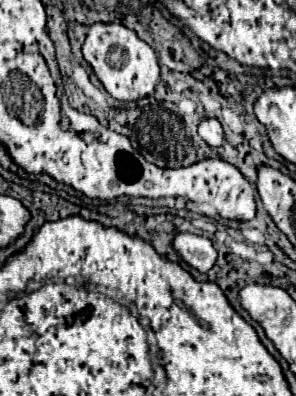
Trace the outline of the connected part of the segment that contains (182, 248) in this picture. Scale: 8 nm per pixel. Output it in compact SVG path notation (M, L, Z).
M190 232L174 234L172 248L186 264L190 264L192 268L196 268L202 274L208 272L216 264L216 258L218 258L218 252L208 238L196 236Z

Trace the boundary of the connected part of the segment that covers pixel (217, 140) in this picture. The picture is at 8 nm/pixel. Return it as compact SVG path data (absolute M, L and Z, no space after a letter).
M212 118L212 120L204 120L204 122L198 126L198 134L200 134L200 138L202 138L208 146L212 146L212 148L220 148L220 146L226 144L224 130L222 130L220 122L214 120L214 118Z

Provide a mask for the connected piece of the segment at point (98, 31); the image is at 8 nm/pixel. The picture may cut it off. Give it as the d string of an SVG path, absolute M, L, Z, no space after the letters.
M92 24L82 46L82 54L94 76L102 82L112 98L122 102L136 102L156 92L156 84L160 80L156 52L144 40L140 40L134 30L122 24Z

